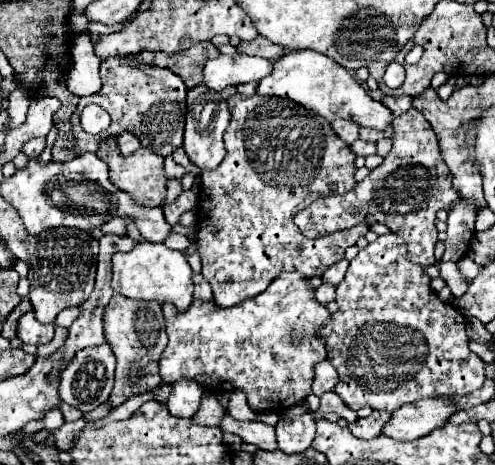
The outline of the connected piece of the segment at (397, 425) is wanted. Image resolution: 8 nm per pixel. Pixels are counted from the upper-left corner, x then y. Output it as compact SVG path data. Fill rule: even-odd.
M420 399L392 413L392 419L382 427L382 435L398 441L414 441L444 425L456 411L448 399Z

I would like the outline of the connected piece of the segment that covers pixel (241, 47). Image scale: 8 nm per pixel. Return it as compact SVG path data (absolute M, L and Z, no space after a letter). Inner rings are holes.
M258 35L254 41L248 41L248 43L246 43L246 41L240 41L240 43L236 45L236 51L238 51L238 53L248 53L248 55L258 55L258 57L264 57L264 59L268 59L268 61L274 61L274 59L278 59L280 55L286 53L284 47L274 45L272 41L264 39L262 35Z

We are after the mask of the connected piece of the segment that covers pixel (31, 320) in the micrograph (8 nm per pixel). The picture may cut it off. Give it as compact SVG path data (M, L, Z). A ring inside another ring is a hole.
M30 313L22 315L18 321L18 337L24 343L32 343L32 345L42 345L52 341L54 335L54 325L42 325L36 321L36 317Z

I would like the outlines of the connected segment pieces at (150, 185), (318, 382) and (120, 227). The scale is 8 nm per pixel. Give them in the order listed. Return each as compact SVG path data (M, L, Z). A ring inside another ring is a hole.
M106 137L104 143L100 143L100 149L96 151L96 155L108 165L110 169L110 181L120 189L132 195L132 199L142 205L142 207L158 207L164 203L166 199L166 175L162 171L162 163L164 157L156 155L150 149L140 147L138 151L134 151L132 155L124 157L118 149L118 137Z
M322 361L320 365L316 365L316 377L312 383L312 393L316 397L320 397L326 391L334 391L336 383L338 383L338 373L330 361Z
M110 219L100 227L104 233L114 233L114 235L126 235L124 229L124 219Z

